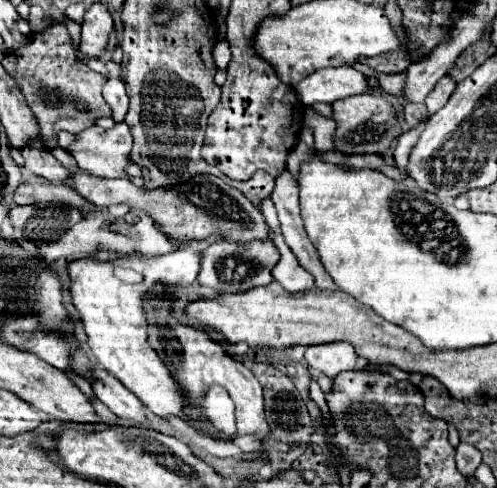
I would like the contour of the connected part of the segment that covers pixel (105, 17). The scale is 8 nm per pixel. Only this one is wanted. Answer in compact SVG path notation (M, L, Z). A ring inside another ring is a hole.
M93 3L81 23L81 41L79 41L79 51L81 57L77 57L79 63L85 61L85 57L97 57L101 59L109 43L109 35L113 33L113 17L111 13L101 5Z

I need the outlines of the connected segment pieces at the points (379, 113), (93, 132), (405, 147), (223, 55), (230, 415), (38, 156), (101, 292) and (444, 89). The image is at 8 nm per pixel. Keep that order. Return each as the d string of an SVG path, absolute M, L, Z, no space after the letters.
M353 95L349 99L339 99L337 103L331 103L333 109L333 121L337 123L337 129L333 133L335 149L345 155L365 155L365 153L385 153L389 151L397 137L401 135L401 125L381 95Z
M117 123L113 129L105 131L97 125L89 127L89 129L83 129L81 133L75 135L75 141L65 147L77 161L77 165L83 169L83 171L89 171L91 175L97 175L97 177L123 177L127 179L129 175L125 173L125 165L131 163L129 161L129 149L133 147L133 139L131 139L131 133L129 133L129 127L125 123Z
M421 121L415 129L409 129L409 131L405 131L405 133L399 137L399 143L397 143L395 151L393 151L393 167L403 169L403 167L407 165L407 157L409 157L409 153L411 153L411 149L413 149L413 143L417 143L417 139L419 139L425 123L427 123L427 121Z
M217 41L217 43L215 43L213 59L215 59L215 65L217 65L219 69L227 69L227 65L229 65L229 61L231 61L231 51L229 51L229 43L227 43L227 41Z
M213 385L209 387L209 391L203 397L201 407L201 415L199 419L205 419L209 423L213 423L215 429L215 437L221 439L233 439L237 435L237 427L235 427L235 405L229 399L229 393L221 387L221 385Z
M37 143L33 147L25 147L25 151L21 151L21 153L23 153L23 159L25 159L25 167L31 173L35 173L35 175L39 175L47 181L65 183L65 179L69 179L69 175L71 175L49 151L39 147Z
M179 249L161 257L127 255L113 263L101 263L97 259L81 259L69 263L71 297L81 313L81 321L87 333L87 345L97 363L117 377L139 401L149 407L157 417L171 419L179 417L191 423L191 415L185 411L193 405L181 393L181 385L173 379L161 357L147 343L147 321L143 311L143 293L153 289L157 283L167 287L185 287L197 279L201 267L201 253Z
M443 77L443 79L437 83L437 87L435 87L435 89L431 91L431 95L425 99L425 105L427 105L427 109L429 109L429 115L437 113L437 111L447 103L447 99L449 99L451 93L453 93L453 89L455 89L455 83L449 81L449 77Z

